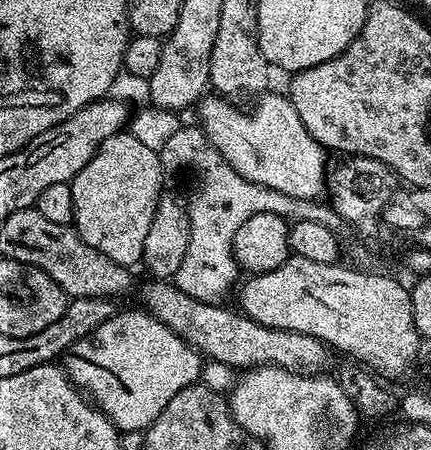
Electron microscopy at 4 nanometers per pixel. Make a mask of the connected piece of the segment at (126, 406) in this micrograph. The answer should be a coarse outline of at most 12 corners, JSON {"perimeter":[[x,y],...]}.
{"perimeter":[[146,310],[62,356],[120,432],[139,431],[205,362]]}

